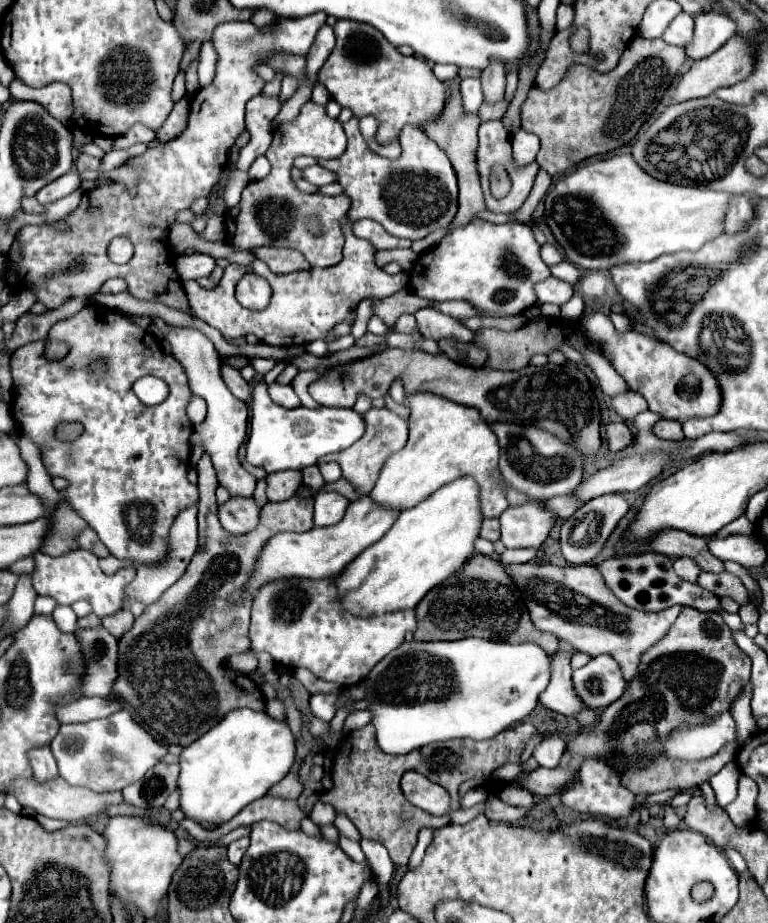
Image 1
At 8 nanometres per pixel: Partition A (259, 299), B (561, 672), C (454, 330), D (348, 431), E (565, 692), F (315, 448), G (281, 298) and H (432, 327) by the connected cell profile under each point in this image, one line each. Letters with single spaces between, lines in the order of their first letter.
A
B E
C H
D F
G

